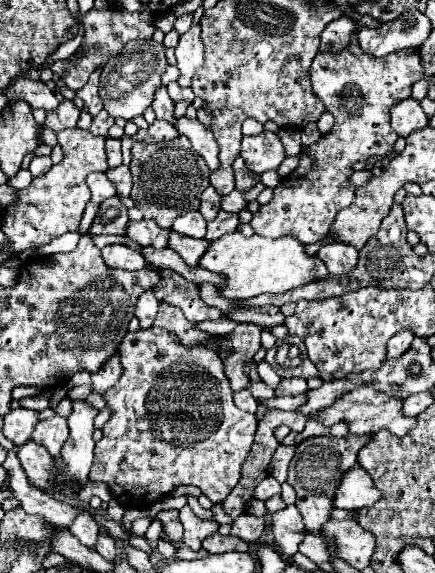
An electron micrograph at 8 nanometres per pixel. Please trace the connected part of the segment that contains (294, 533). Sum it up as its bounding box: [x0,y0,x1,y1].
[272,504,307,556]

